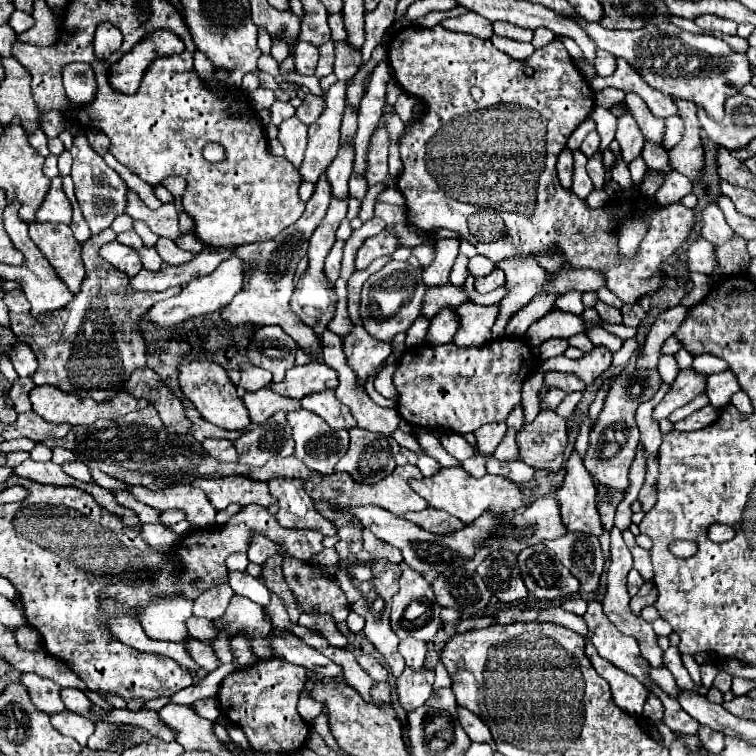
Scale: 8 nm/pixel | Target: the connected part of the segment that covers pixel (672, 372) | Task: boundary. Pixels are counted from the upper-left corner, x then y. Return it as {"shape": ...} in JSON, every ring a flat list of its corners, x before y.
{"shape":[[662,356,658,360,658,374,660,374,662,384,670,384,678,372,680,372,680,368,672,356]]}

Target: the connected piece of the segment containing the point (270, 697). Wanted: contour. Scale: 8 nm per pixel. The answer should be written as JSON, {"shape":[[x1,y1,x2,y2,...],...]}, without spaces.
{"shape":[[282,658,258,660,250,668,240,668,226,676,218,690,218,702,222,716,240,726,256,752,292,754,298,752,310,736,310,726,300,718,296,710,298,694,304,688,306,668,298,668]]}

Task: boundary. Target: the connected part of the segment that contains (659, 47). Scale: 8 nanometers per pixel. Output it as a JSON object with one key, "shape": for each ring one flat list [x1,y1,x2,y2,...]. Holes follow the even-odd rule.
{"shape":[[570,16,578,26,584,28,586,34,598,44,598,48,612,52,618,58,624,58,644,80,650,88,672,94,676,98,690,100,702,106,710,118,722,120,724,118,724,102,726,98,734,96,744,84,750,82,752,74,748,70,746,54,738,54,728,48,728,44,720,38,710,34,692,34,680,30,674,24,650,24,650,28,640,30,606,30,598,22,588,22,580,16],[682,48,690,48,686,54,700,58,700,64,694,72,682,74]]}

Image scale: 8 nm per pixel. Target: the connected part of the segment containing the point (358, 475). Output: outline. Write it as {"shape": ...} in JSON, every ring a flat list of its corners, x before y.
{"shape":[[358,426,350,428,348,432,350,432,350,448,336,464,336,472,348,472,354,480,378,482,396,468,394,456,400,452,400,446,394,438,390,438,390,444,388,444,388,440,384,440,384,436,378,436,374,432,366,432,364,428,358,428]]}

